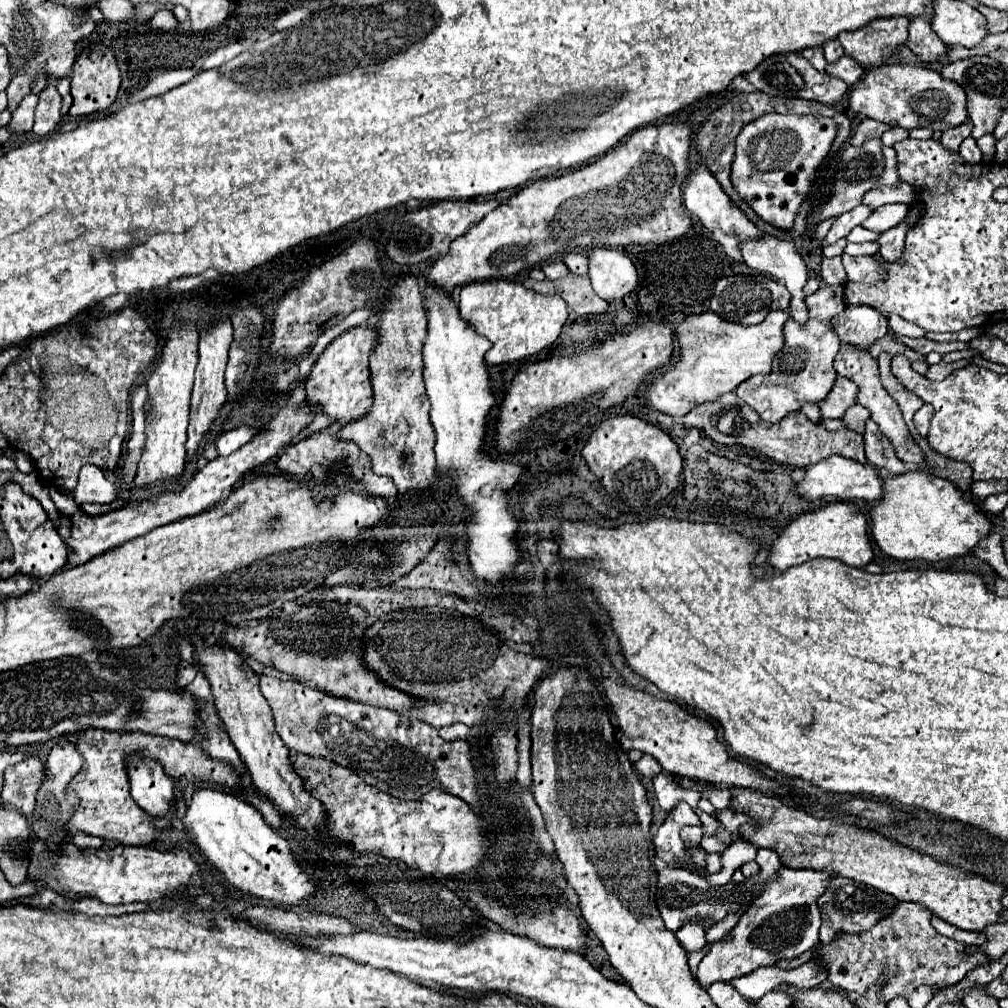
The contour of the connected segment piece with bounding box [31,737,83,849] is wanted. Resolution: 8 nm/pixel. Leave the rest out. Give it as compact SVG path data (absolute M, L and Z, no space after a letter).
M61 737L49 757L47 757L47 763L45 763L45 771L47 771L47 779L43 783L43 787L39 789L37 793L37 805L35 805L35 813L31 817L31 831L41 837L41 839L47 839L51 843L51 847L55 849L63 839L65 839L65 823L71 815L71 811L77 807L77 795L71 795L71 793L65 793L65 787L67 783L77 775L77 771L83 767L83 755L79 753L77 745L73 741L69 741L67 737Z

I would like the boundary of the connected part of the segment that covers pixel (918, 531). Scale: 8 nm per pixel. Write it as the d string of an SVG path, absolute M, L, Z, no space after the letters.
M921 469L905 475L885 475L885 497L871 511L873 537L883 553L895 559L943 561L971 553L993 527L991 519L963 495L963 491L947 481L927 475Z

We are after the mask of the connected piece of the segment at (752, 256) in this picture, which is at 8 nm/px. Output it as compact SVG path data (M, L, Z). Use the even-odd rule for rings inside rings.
M765 235L759 243L743 243L741 247L743 251L743 259L745 263L755 269L757 273L769 277L769 279L775 279L779 281L781 285L785 285L791 293L793 293L793 299L791 299L791 307L789 307L789 313L793 317L793 321L805 325L807 323L807 305L805 305L805 285L807 285L807 265L803 261L803 257L797 253L795 245L791 241L781 241L781 239L775 239L775 237L769 237Z

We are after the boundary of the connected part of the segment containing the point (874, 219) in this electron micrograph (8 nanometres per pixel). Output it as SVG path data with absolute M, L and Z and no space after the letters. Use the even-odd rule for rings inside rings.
M903 203L883 205L875 211L875 215L871 215L871 219L867 219L867 223L863 223L863 227L883 233L883 231L899 225L905 219L905 213L907 213L907 205L903 205Z

